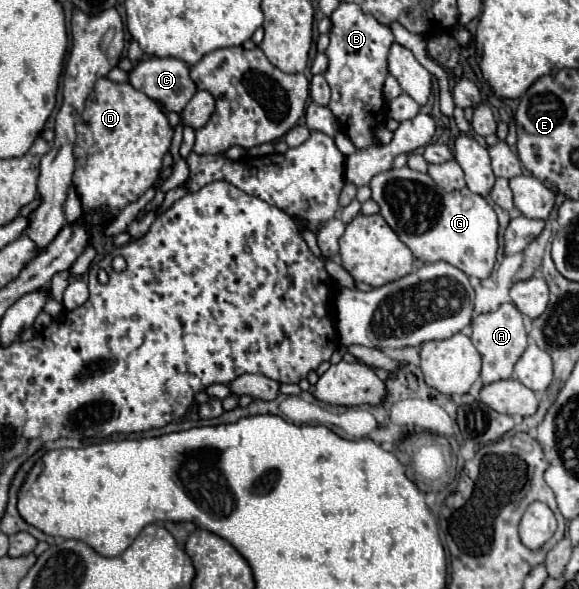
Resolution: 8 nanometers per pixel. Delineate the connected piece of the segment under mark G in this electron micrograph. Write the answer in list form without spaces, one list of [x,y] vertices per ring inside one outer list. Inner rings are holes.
[[[410,167],[390,169],[380,175],[374,175],[374,179],[370,181],[370,189],[372,189],[372,199],[380,205],[380,215],[400,237],[400,241],[410,247],[416,259],[424,263],[446,261],[462,269],[468,277],[478,277],[478,279],[486,279],[492,273],[492,267],[496,263],[496,251],[498,251],[498,219],[494,209],[488,205],[484,197],[470,193],[468,187],[448,193],[440,189],[430,179],[430,175],[412,171]]]

